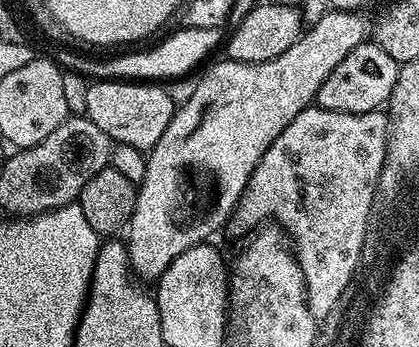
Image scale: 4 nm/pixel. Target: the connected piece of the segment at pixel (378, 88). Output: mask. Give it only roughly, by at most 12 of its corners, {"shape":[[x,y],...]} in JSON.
{"shape":[[375,43],[354,47],[315,104],[343,113],[387,106],[400,65]]}

